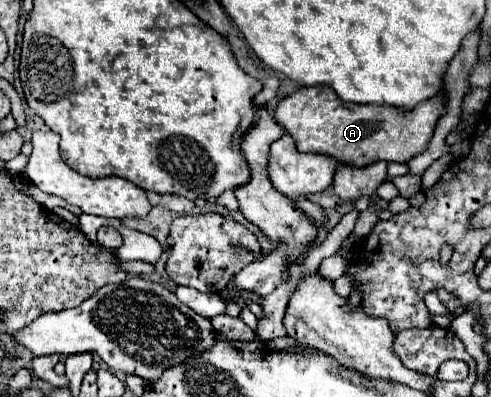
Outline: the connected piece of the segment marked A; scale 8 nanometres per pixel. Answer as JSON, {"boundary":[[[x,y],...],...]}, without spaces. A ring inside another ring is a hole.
{"boundary":[[[306,86],[306,88],[300,88],[298,92],[294,92],[292,96],[286,96],[278,102],[276,120],[294,138],[300,152],[326,154],[326,156],[336,158],[340,164],[368,166],[376,160],[408,162],[410,158],[424,152],[428,148],[432,134],[434,134],[440,112],[444,112],[444,86],[438,96],[430,98],[428,102],[424,100],[424,102],[416,104],[414,110],[402,110],[396,106],[376,106],[376,104],[348,104],[348,102],[342,102],[330,86]]]}

